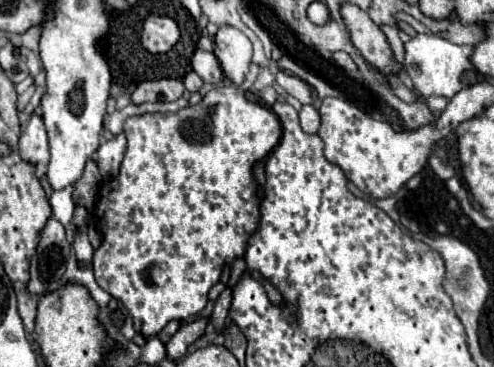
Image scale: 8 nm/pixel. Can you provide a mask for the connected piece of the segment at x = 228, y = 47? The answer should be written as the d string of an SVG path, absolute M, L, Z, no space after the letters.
M220 25L218 33L214 37L214 55L222 63L226 79L232 81L232 87L212 89L198 105L190 105L186 109L180 109L178 113L168 113L168 115L160 115L160 113L150 115L148 113L148 115L142 115L142 117L130 117L124 123L124 133L126 133L126 139L128 139L128 147L126 147L126 155L124 155L120 173L118 173L116 181L112 181L112 184L109 184L112 185L109 186L109 189L112 190L105 190L105 195L103 195L103 190L99 190L96 211L92 215L94 225L98 227L98 231L102 231L102 245L96 249L94 261L92 261L96 281L98 281L98 285L102 285L102 289L106 289L112 297L116 297L128 309L128 313L132 317L132 323L134 323L134 329L140 335L144 335L146 339L158 335L162 331L162 327L166 327L166 323L172 321L172 319L174 321L184 321L184 319L190 319L192 315L200 313L208 303L210 287L220 281L224 265L230 265L236 257L244 255L248 237L256 231L258 219L260 219L260 211L258 211L260 197L256 195L256 179L252 175L252 167L258 161L262 161L274 149L274 145L278 145L280 135L282 135L282 127L280 127L280 121L274 115L274 111L268 109L268 107L262 107L258 103L248 101L244 97L244 93L236 87L236 85L240 85L244 81L244 77L248 73L248 65L250 65L250 59L252 59L252 43L250 43L250 39L236 27Z

